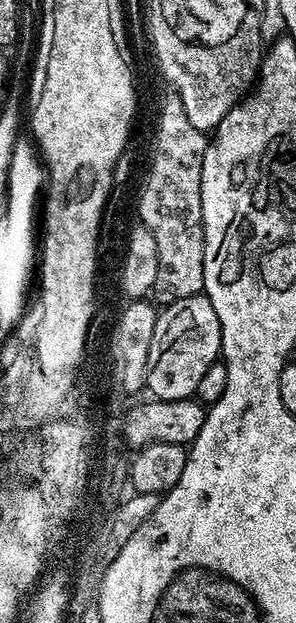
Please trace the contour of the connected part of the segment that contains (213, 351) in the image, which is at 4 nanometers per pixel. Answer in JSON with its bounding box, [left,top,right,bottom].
[144,293,220,400]

